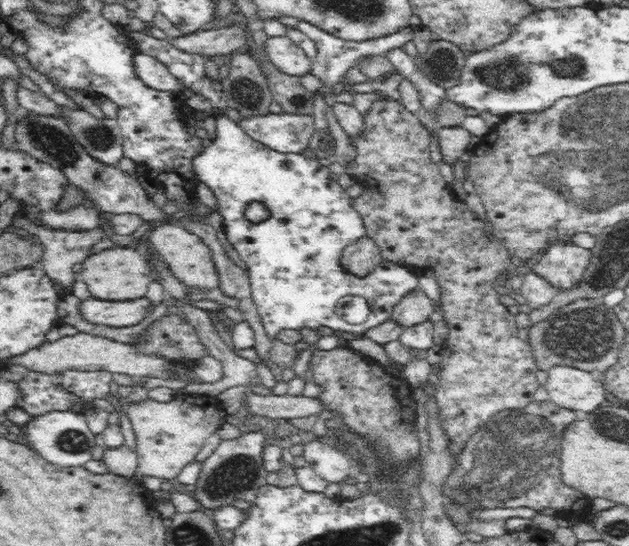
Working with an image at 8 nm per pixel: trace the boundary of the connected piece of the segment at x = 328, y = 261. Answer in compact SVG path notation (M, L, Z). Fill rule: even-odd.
M139 31L124 32L134 43L137 51L156 58L162 62L168 71L183 85L183 88L202 95L213 105L213 116L217 118L217 136L215 140L192 158L195 179L206 183L218 205L218 215L224 221L223 232L228 243L238 252L246 263L247 276L251 285L253 303L264 322L264 328L272 338L281 329L299 330L303 327L317 329L326 326L336 331L348 331L354 335L362 335L367 329L382 323L391 317L393 307L412 290L419 289L418 271L398 263L386 262L376 267L368 277L360 279L343 271L340 264L343 248L367 235L361 215L352 207L352 198L348 193L332 181L332 173L328 166L320 165L318 160L310 158L304 153L286 153L272 149L259 141L252 139L230 118L220 117L220 112L228 108L228 96L224 92L221 81L212 79L206 73L206 60L202 55L184 53L174 48L168 40L158 40L151 36L144 36ZM251 204L264 204L269 211L269 217L263 222L251 222L247 216L247 208ZM345 295L364 297L370 313L360 324L350 324L336 314L338 300Z

